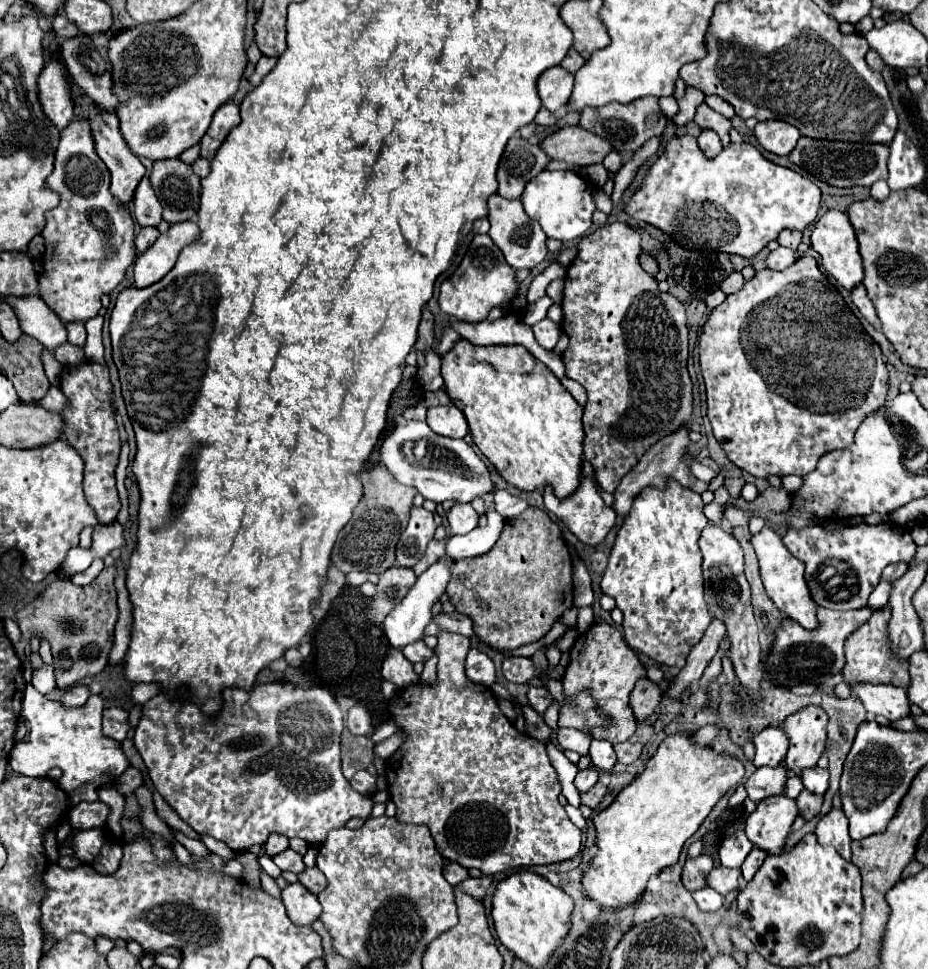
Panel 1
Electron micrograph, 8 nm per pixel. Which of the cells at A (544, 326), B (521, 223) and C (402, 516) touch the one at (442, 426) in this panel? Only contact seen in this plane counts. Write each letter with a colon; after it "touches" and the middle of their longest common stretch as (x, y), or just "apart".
A: apart
B: apart
C: apart

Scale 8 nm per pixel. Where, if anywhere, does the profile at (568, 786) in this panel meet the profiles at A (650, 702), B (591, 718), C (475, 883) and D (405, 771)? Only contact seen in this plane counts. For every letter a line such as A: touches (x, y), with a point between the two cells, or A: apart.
A: apart
B: apart
C: apart
D: touches (553, 767)

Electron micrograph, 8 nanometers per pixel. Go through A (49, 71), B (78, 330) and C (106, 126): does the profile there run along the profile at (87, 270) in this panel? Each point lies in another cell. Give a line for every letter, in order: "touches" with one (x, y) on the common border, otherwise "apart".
A: touches (67, 124)
B: touches (75, 320)
C: touches (100, 159)

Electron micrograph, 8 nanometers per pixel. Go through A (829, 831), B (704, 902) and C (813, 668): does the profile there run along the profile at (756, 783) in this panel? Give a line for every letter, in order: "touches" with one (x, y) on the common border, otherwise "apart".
A: apart
B: apart
C: apart

